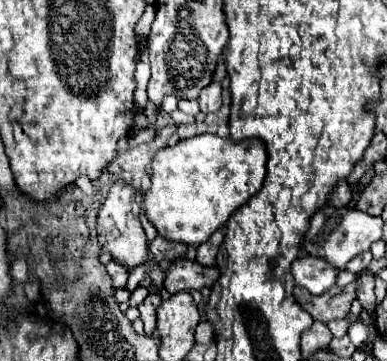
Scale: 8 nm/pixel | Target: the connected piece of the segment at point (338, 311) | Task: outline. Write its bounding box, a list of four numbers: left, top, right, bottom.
[294,283,356,323]

